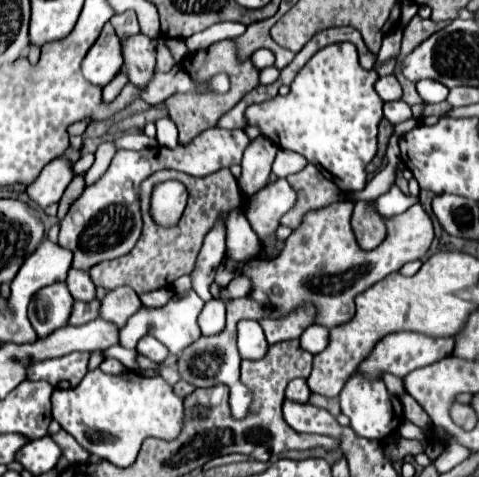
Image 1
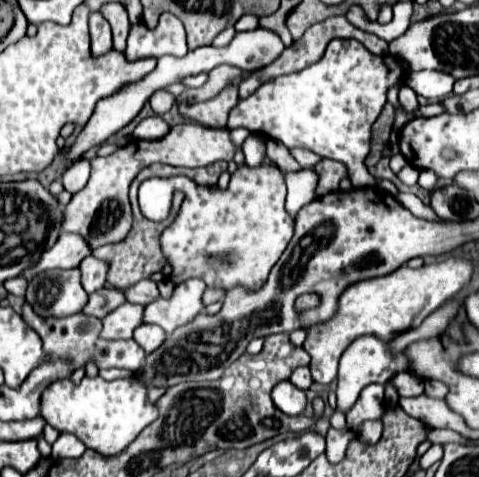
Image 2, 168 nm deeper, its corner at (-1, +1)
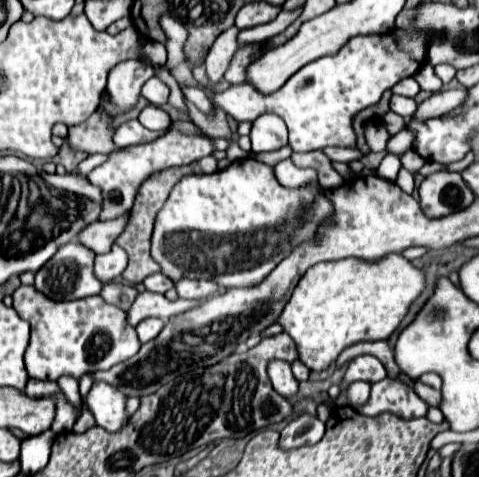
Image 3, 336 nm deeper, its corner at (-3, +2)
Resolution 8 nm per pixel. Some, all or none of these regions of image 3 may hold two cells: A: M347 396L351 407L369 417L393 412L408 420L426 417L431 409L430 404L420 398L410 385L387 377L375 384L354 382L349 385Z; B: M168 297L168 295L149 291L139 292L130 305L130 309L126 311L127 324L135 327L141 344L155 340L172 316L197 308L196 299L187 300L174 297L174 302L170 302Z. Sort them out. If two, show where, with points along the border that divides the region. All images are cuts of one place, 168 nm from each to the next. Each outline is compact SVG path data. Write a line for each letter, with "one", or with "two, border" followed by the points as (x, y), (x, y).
A: two, border (371, 384), (367, 400), (355, 407)
B: two, border (165, 322), (157, 317), (149, 317), (142, 319), (134, 326)

